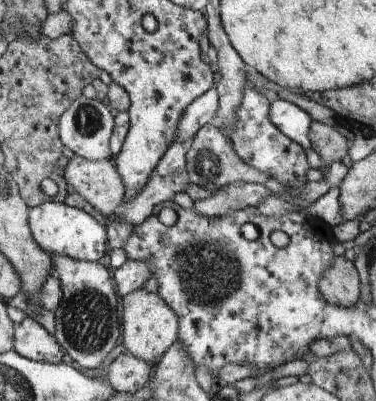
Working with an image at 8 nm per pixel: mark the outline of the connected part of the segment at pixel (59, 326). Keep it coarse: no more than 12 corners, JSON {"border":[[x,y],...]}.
{"border":[[53,256],[54,339],[87,371],[119,340],[103,264]]}

